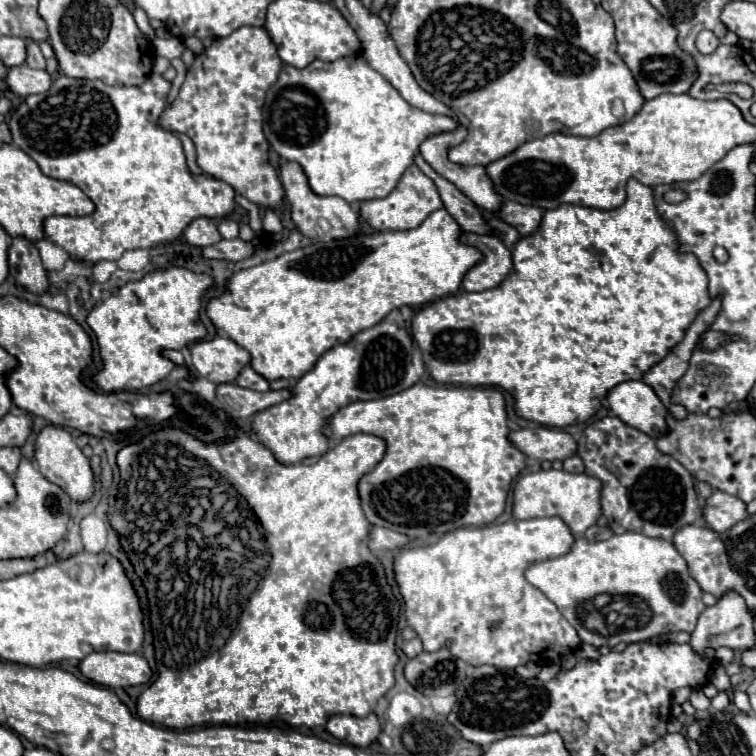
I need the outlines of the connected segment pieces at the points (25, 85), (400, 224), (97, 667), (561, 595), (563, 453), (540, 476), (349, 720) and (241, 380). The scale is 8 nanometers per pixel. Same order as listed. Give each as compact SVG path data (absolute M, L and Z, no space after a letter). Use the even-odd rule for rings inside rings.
M26 64L10 68L6 82L10 90L18 96L30 96L30 94L42 94L52 84L52 76L46 70L34 70Z
M412 164L404 176L400 178L398 186L382 200L366 200L360 204L360 216L374 228L374 230L410 230L416 228L432 214L434 210L442 208L442 198L438 194L436 184L416 166Z
M92 652L82 664L80 672L102 686L126 688L140 686L152 678L152 668L148 660L140 654L120 654L120 652Z
M624 532L618 536L612 536L604 542L588 542L586 538L578 538L572 546L572 550L566 556L536 562L526 570L526 580L534 584L538 590L542 590L560 610L560 614L576 628L582 642L592 644L596 648L608 644L614 646L618 642L646 642L650 638L668 634L668 632L692 632L696 628L696 620L700 612L704 612L702 602L702 588L698 582L688 574L686 560L678 554L676 546L668 540L660 538L648 538L644 534L636 532ZM598 594L610 594L610 596L626 596L632 598L632 606L628 606L628 612L622 614L622 620L616 624L616 628L610 628L608 622L588 622L586 618L576 618L576 608L584 604L586 600L592 600Z
M538 426L536 430L522 428L510 434L510 440L528 458L536 460L566 460L576 454L578 444L568 432L559 428Z
M540 470L526 474L518 480L514 488L514 518L540 518L540 516L558 516L562 518L570 530L580 536L586 528L594 526L598 516L602 514L600 506L602 482L588 474L570 474L564 470Z
M338 714L338 716L332 716L332 718L328 720L326 730L328 730L334 738L344 740L344 742L348 742L348 744L352 744L352 746L358 746L358 748L370 746L370 744L378 738L378 734L382 732L376 714L368 714L368 716L364 716L364 718Z
M246 366L240 376L236 378L236 384L242 386L242 388L250 388L250 390L258 390L258 392L266 392L270 386L268 386L268 380L264 376L260 376L258 372L252 370L252 366Z

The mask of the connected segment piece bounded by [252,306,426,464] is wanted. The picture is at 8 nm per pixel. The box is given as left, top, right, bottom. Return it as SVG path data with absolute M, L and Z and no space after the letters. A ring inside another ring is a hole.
M402 306L390 312L376 326L362 330L352 340L330 348L318 358L316 366L296 382L290 400L270 406L252 418L254 434L272 450L276 460L294 464L308 456L322 456L330 448L326 428L328 418L332 418L336 410L358 400L392 396L416 384L424 376L426 366L422 354L414 348L412 316L414 310L410 306Z

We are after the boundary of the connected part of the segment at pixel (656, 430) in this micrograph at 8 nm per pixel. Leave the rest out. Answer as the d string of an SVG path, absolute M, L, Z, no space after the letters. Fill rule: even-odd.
M642 380L618 384L608 392L606 400L610 410L628 426L636 426L636 430L644 430L646 434L652 434L652 438L660 438L668 432L664 420L666 408Z

